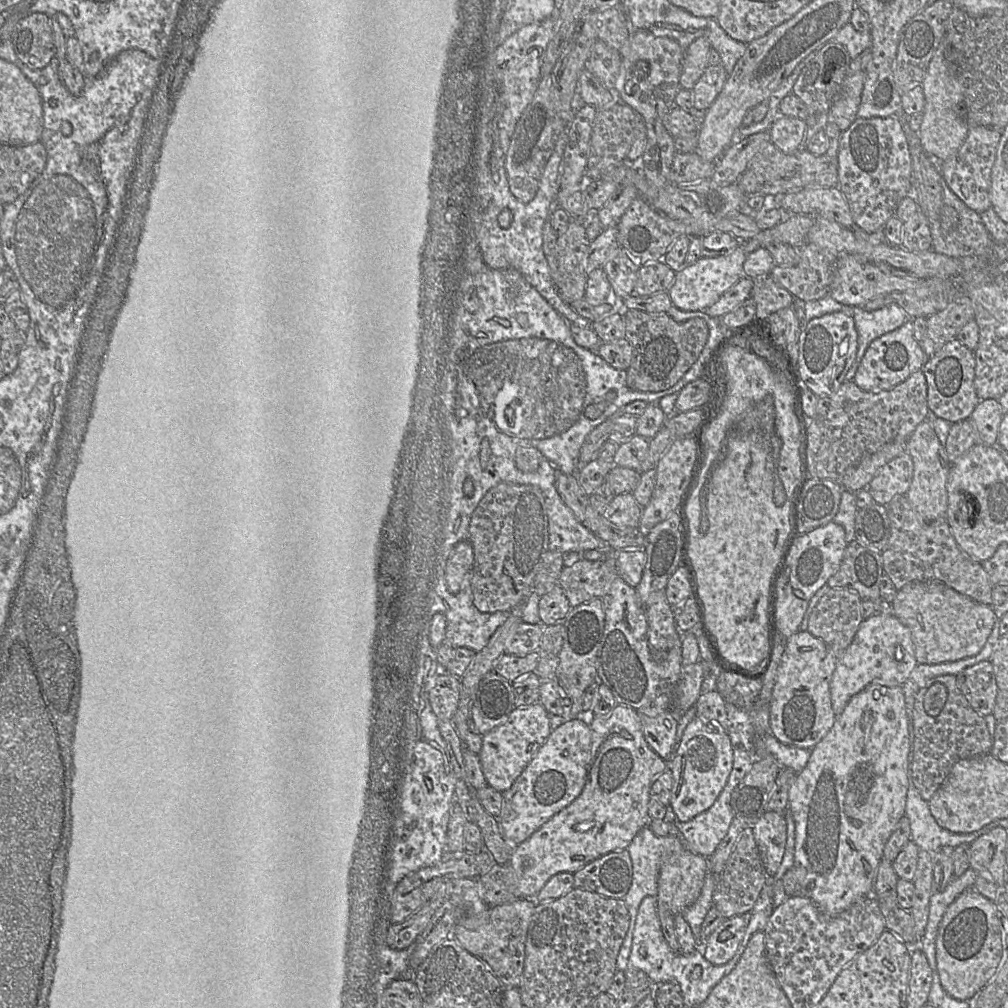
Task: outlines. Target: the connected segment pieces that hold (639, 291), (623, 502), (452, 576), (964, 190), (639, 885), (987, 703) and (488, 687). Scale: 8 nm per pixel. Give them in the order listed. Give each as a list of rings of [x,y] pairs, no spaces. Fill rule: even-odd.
[[[663,261],[640,266],[634,295],[649,296],[658,292],[668,292],[674,284],[676,272]]]
[[[626,493],[616,495],[602,516],[615,526],[640,529],[642,510],[632,493]]]
[[[469,540],[458,543],[446,564],[445,575],[449,592],[457,594],[464,578],[470,573],[474,562],[473,547]]]
[[[983,126],[970,128],[965,141],[957,152],[940,165],[940,172],[951,191],[967,207],[978,214],[992,208],[991,173],[1001,135],[1000,129]]]
[[[643,827],[635,836],[633,841],[626,849],[630,855],[632,862],[632,884],[627,894],[622,899],[629,913],[629,923],[622,946],[619,950],[616,960],[616,969],[619,972],[625,972],[628,968],[628,959],[631,952],[632,935],[635,927],[635,920],[638,909],[643,899],[646,897],[656,897],[658,892],[658,877],[662,862],[672,854],[680,854],[684,849],[684,845],[674,837],[659,837],[649,827]]]
[[[989,660],[964,669],[956,678],[962,694],[979,715],[993,714],[999,688]]]
[[[492,671],[478,684],[470,705],[470,722],[475,732],[484,736],[505,723],[515,708],[512,683]]]

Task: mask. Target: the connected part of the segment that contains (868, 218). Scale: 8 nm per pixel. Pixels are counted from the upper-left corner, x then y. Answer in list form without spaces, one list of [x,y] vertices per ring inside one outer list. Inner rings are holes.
[[[857,117],[841,134],[837,158],[838,188],[848,202],[855,226],[868,234],[883,230],[912,187],[912,157],[899,119]]]

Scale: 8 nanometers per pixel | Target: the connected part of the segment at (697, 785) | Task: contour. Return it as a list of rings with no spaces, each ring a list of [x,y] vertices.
[[[696,716],[686,727],[670,763],[673,787],[670,806],[678,821],[687,822],[710,809],[733,768],[734,746],[719,724]]]

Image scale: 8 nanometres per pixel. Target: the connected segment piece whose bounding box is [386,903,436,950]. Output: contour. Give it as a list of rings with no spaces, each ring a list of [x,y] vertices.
[[[428,903],[402,923],[391,924],[386,938],[388,946],[395,950],[410,948],[423,933],[435,911]]]

